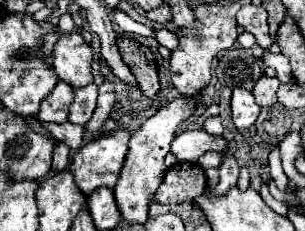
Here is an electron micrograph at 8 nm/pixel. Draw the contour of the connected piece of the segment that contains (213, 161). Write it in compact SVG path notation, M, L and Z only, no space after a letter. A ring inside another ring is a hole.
M215 151L206 152L199 158L197 164L204 170L207 168L218 168L222 164L221 154Z

